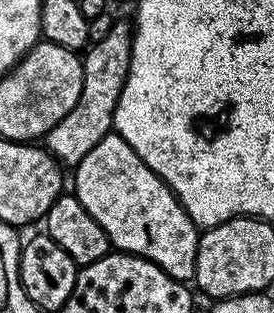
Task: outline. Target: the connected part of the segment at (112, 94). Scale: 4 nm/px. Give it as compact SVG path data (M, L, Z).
M120 20L113 21L110 32L106 32L103 40L91 43L83 55L84 79L82 80L82 96L78 96L78 104L46 135L46 148L61 164L74 168L102 140L113 133L114 112L118 100L122 96L122 88L126 84L126 76L130 68L132 55L133 27Z

